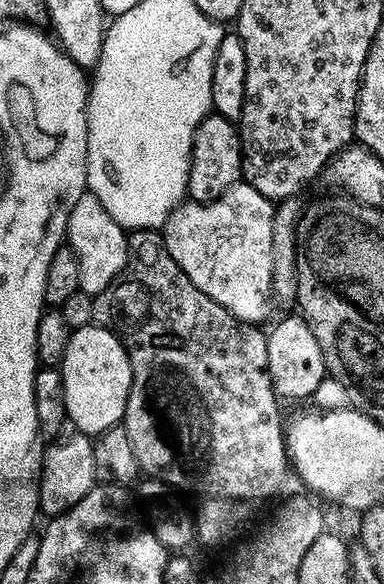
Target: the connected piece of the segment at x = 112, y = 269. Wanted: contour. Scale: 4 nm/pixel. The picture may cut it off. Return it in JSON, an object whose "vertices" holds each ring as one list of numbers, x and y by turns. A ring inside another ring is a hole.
{"vertices":[[91,194,79,196,76,205,70,210,66,244,76,258,79,291,91,297,106,290,106,286,110,286,112,279,124,269,130,259,125,229,121,228,118,222,114,222,114,218,104,209,99,198]]}

